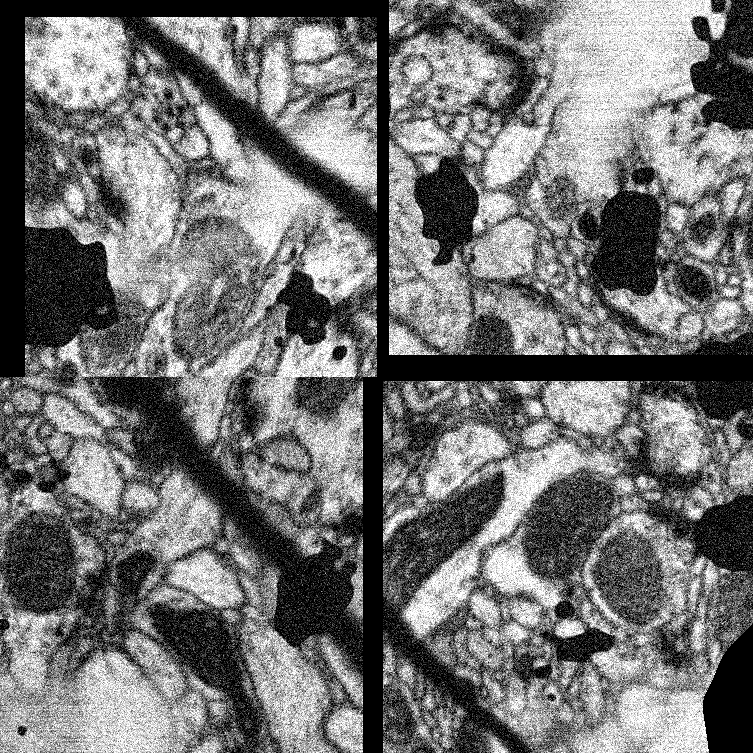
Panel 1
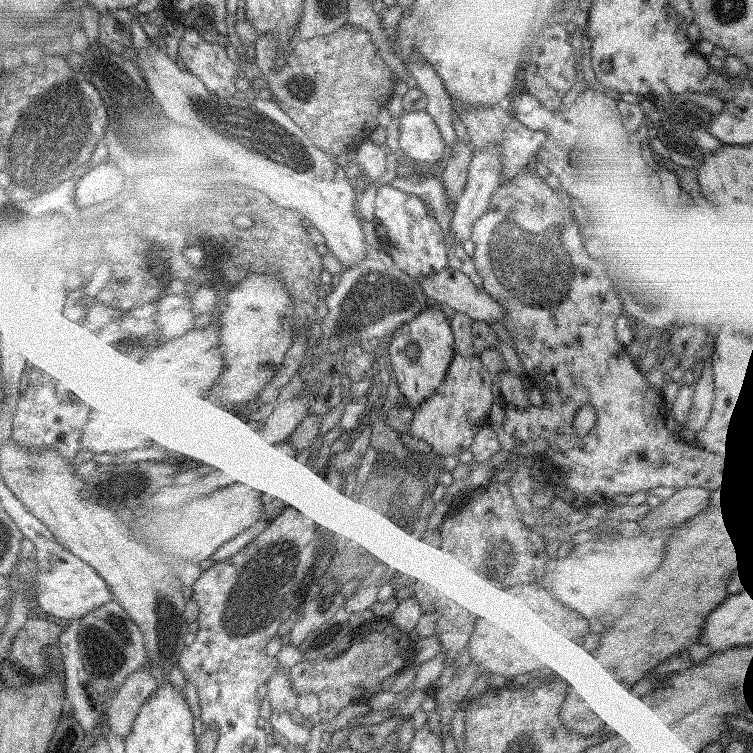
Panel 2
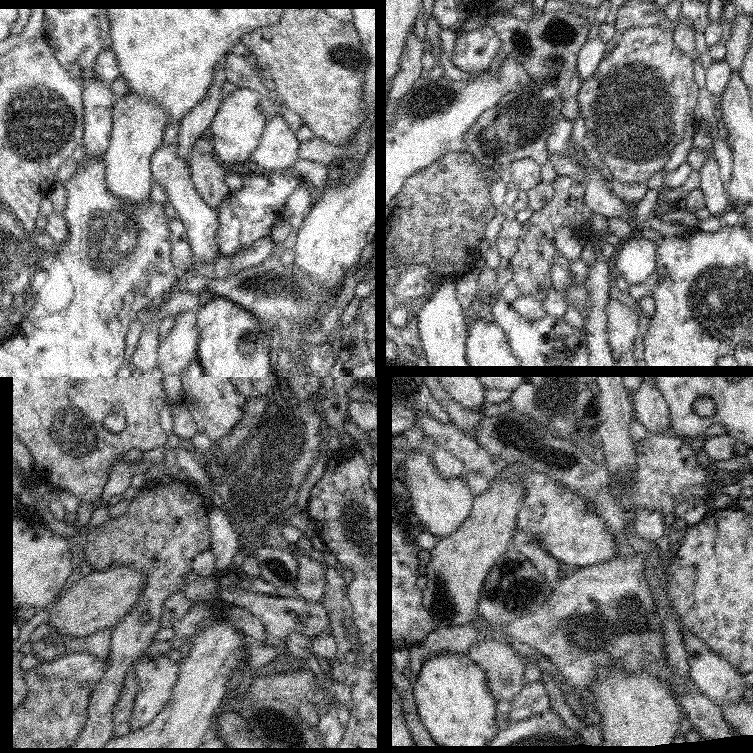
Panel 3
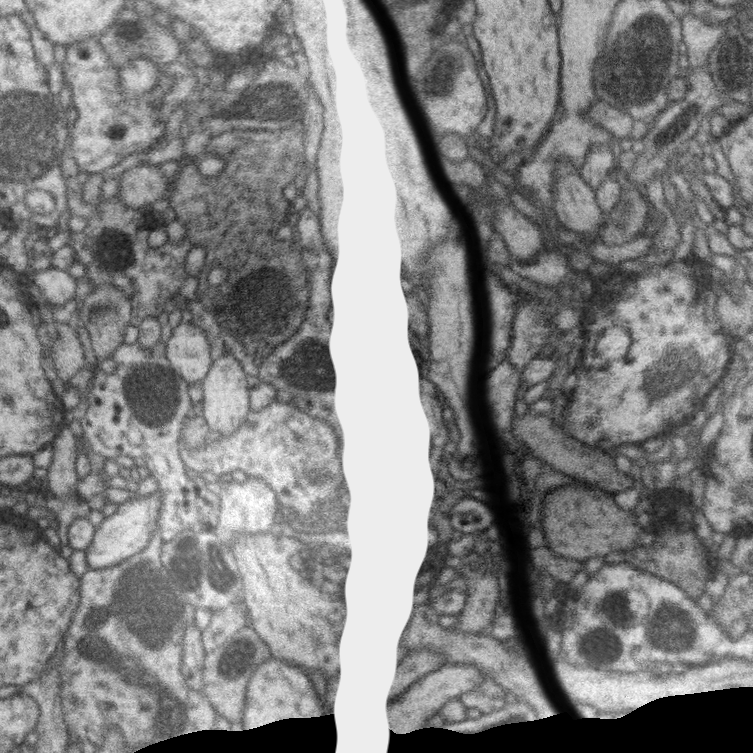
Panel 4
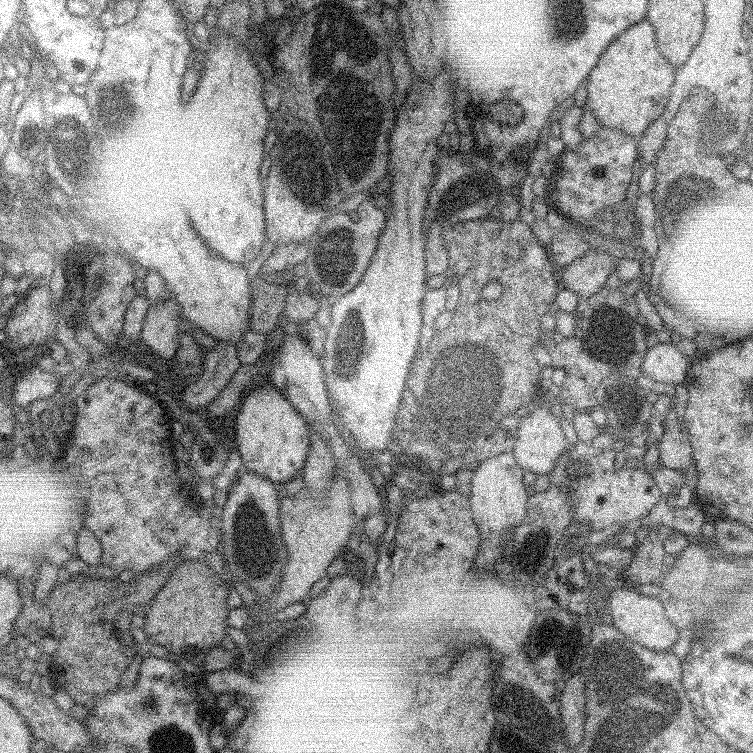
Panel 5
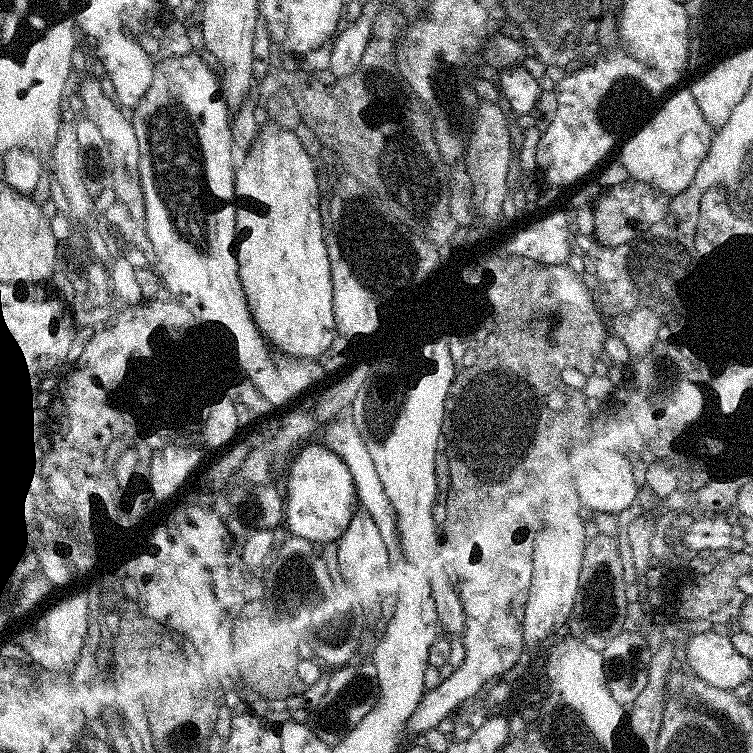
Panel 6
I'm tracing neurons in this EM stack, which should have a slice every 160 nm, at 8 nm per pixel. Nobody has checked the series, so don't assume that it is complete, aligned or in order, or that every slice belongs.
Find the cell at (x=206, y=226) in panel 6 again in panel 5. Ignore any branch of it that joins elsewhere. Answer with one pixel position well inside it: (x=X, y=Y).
(x=136, y=96)

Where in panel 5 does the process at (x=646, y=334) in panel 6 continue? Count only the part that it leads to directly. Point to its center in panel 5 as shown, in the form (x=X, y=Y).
(x=584, y=277)

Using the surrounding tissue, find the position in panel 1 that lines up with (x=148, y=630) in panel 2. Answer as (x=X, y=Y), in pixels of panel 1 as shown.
(x=144, y=609)

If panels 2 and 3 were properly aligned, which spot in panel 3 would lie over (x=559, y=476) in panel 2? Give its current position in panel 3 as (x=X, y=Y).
(x=94, y=450)

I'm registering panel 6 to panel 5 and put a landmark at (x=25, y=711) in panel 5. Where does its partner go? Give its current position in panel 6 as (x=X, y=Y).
(x=119, y=749)

